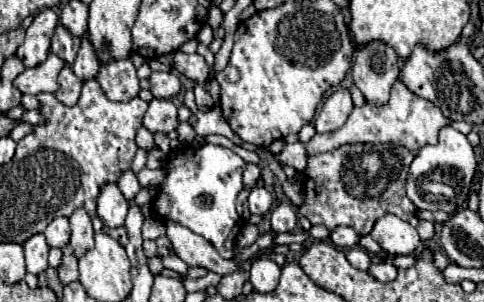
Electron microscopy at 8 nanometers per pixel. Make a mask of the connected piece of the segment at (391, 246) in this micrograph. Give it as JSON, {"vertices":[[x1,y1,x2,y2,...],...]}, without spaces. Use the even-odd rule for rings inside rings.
{"vertices":[[384,215,372,229,372,239,392,255,412,255,420,247,418,231,396,215]]}

